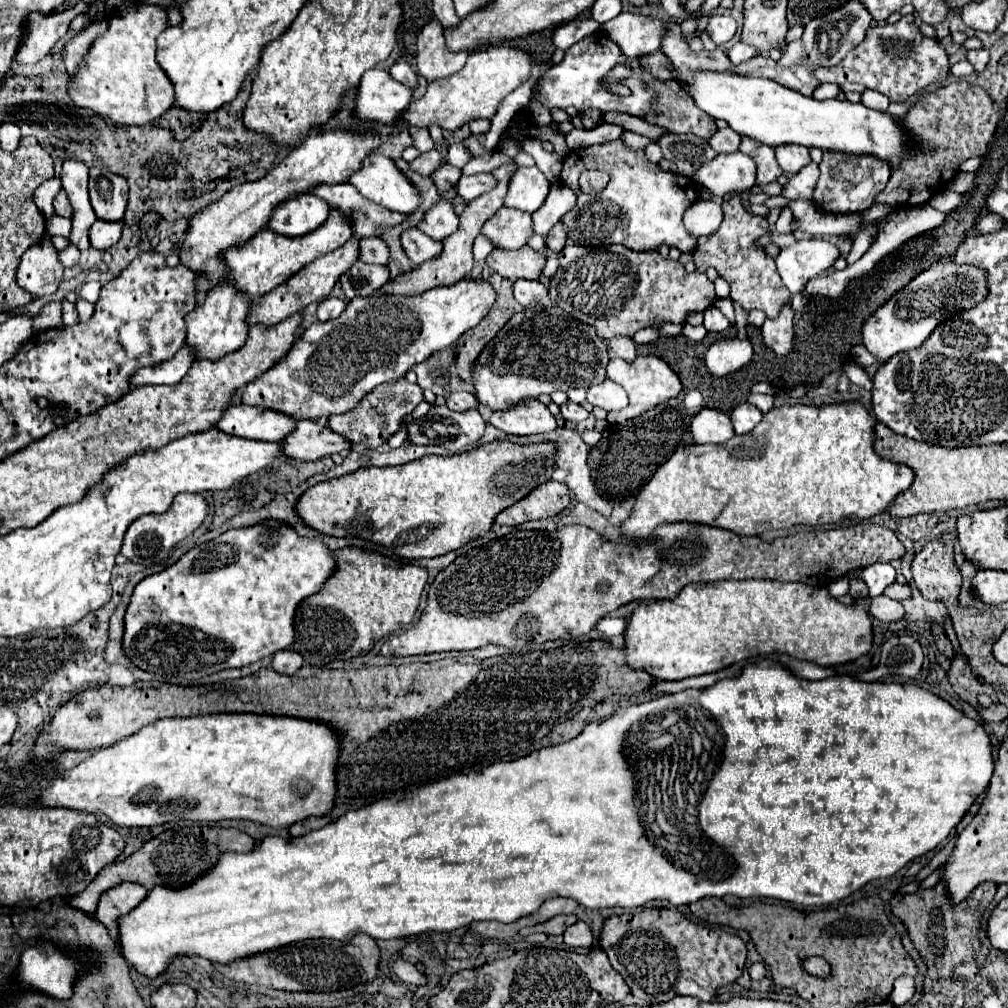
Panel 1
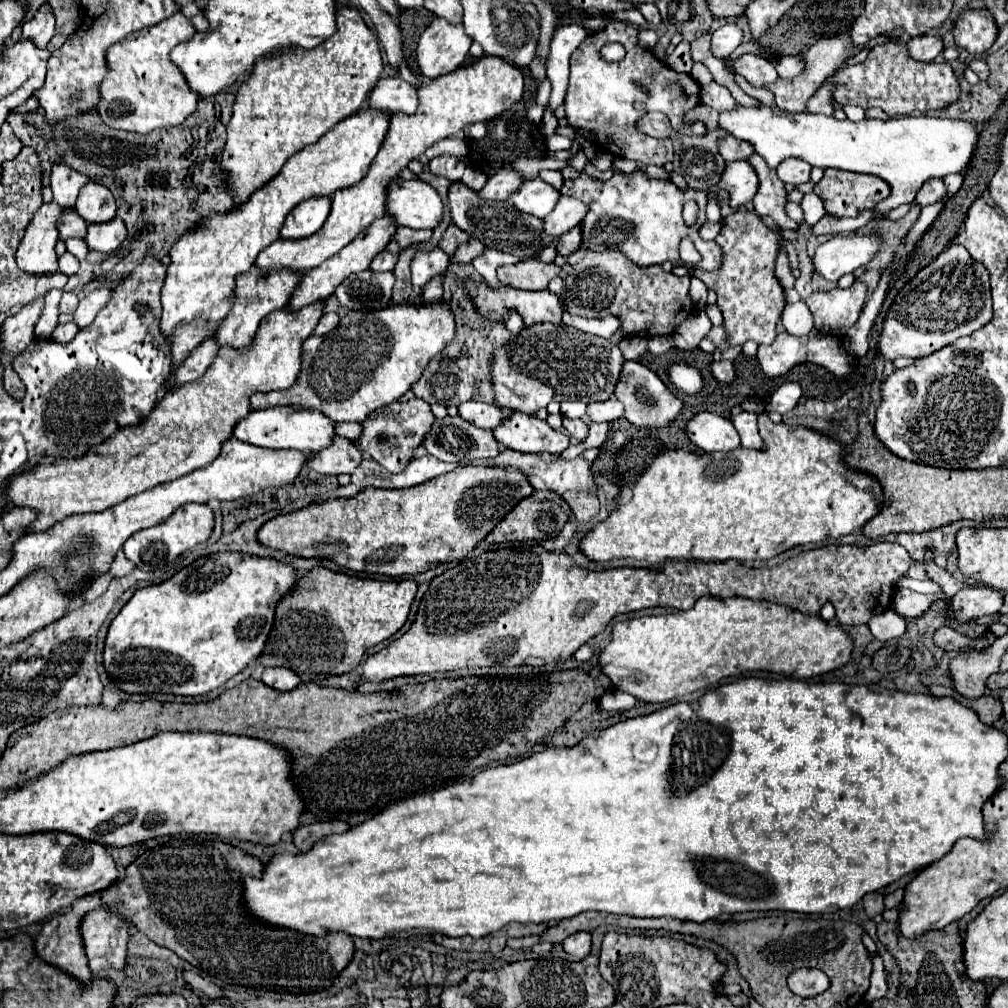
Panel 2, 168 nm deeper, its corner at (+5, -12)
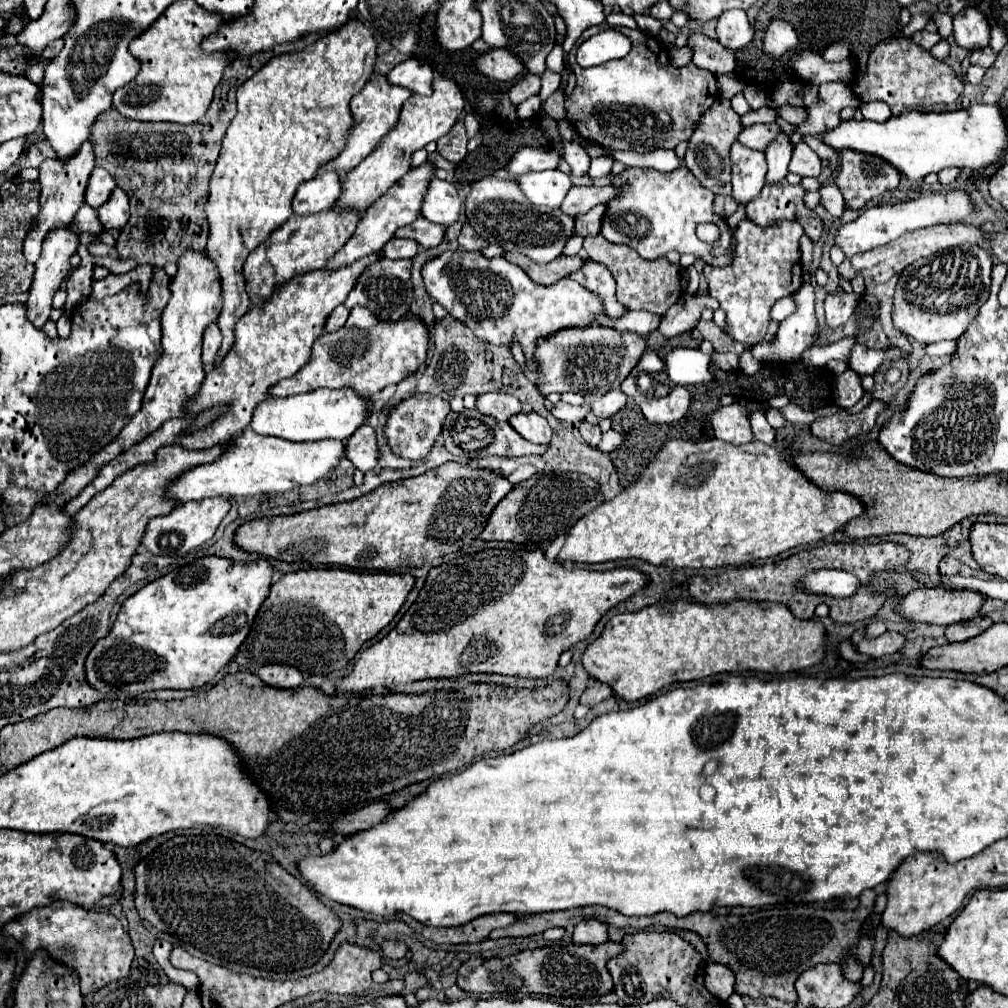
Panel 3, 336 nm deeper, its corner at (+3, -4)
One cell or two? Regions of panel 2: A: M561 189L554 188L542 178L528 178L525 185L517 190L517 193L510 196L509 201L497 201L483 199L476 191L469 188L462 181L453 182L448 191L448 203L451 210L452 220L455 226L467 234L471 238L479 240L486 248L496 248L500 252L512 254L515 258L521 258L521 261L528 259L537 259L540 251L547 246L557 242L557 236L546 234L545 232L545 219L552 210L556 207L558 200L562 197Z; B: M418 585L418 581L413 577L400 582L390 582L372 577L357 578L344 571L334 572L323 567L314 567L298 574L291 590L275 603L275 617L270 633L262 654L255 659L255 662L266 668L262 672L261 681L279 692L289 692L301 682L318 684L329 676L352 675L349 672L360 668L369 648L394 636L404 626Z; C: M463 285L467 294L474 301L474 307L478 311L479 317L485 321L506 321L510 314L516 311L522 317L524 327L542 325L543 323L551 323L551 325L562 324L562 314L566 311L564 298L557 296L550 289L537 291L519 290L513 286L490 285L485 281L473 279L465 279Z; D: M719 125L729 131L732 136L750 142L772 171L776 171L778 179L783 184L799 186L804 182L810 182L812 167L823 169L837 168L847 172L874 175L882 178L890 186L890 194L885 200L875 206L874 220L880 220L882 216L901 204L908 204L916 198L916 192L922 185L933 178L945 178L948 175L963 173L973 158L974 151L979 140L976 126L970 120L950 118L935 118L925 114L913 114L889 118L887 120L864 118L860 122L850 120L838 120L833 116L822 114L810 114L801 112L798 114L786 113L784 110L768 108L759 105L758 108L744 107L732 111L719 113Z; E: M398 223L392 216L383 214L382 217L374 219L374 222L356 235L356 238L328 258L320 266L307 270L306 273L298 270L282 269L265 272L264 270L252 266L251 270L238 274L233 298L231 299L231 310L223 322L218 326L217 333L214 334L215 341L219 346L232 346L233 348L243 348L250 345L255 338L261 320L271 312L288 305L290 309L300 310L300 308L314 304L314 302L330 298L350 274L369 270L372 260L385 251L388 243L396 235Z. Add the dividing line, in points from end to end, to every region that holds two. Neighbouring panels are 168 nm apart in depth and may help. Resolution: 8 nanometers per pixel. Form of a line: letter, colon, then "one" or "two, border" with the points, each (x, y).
A: two, border (509, 200), (520, 210), (542, 219)
B: two, border (266, 668), (268, 666), (282, 666), (291, 669), (301, 681)
C: one
D: two, border (813, 166), (804, 159), (788, 157), (775, 170)
E: two, border (304, 273), (287, 299), (287, 304)

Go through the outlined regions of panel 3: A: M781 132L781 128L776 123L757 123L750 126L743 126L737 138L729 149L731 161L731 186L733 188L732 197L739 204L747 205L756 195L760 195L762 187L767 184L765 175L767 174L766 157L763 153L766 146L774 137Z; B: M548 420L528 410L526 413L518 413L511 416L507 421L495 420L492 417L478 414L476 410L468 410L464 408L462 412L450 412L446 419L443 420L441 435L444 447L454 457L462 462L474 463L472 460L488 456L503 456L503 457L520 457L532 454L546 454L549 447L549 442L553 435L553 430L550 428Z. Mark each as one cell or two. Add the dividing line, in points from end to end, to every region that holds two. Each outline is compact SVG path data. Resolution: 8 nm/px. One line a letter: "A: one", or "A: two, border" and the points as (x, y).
A: two, border (737, 141), (752, 149), (762, 151)
B: two, border (506, 421), (529, 441), (548, 445)

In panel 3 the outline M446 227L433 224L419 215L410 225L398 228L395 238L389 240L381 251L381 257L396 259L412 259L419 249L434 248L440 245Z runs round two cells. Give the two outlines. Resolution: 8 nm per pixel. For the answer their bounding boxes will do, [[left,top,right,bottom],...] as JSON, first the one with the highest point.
[[395,215,445,249],[381,238,419,259]]

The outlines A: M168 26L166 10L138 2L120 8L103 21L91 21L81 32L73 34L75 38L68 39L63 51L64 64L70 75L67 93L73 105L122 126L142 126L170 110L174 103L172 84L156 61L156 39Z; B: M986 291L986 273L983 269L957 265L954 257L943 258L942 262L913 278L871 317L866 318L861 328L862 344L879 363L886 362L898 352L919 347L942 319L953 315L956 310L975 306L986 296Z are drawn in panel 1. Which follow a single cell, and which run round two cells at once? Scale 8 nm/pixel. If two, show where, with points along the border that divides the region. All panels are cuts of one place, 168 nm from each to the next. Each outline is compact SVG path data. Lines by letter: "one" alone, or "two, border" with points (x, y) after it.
A: two, border (107, 18), (106, 29), (90, 43), (76, 65), (76, 70), (69, 74)
B: one

